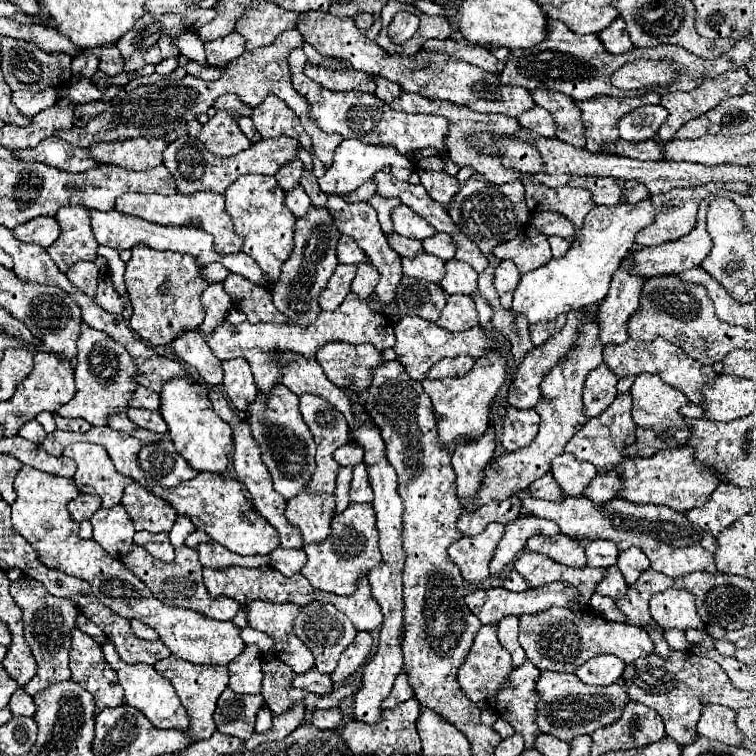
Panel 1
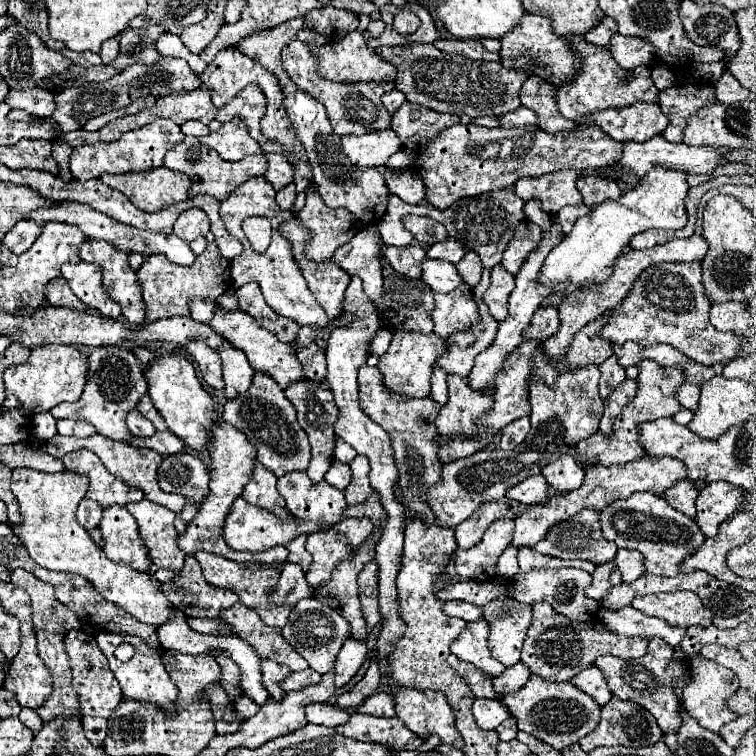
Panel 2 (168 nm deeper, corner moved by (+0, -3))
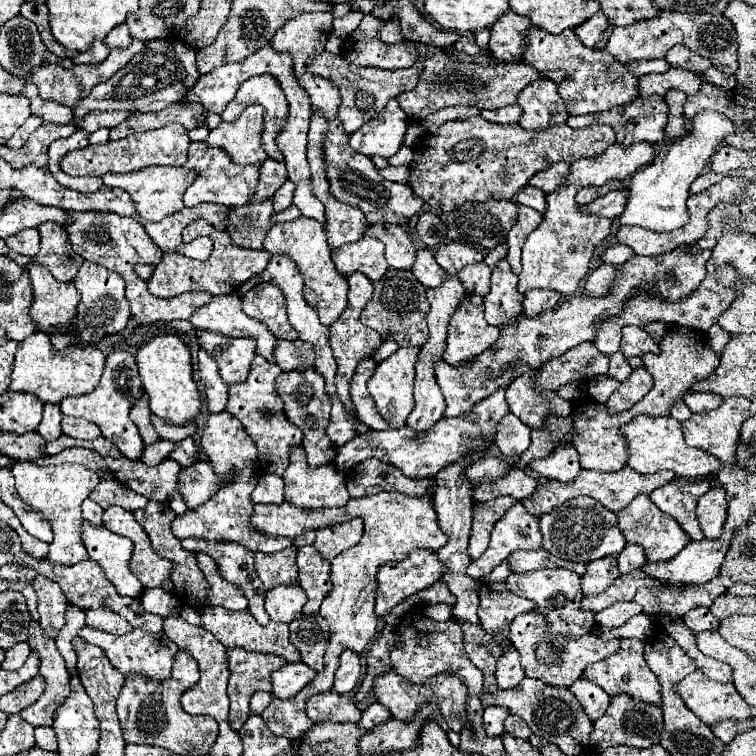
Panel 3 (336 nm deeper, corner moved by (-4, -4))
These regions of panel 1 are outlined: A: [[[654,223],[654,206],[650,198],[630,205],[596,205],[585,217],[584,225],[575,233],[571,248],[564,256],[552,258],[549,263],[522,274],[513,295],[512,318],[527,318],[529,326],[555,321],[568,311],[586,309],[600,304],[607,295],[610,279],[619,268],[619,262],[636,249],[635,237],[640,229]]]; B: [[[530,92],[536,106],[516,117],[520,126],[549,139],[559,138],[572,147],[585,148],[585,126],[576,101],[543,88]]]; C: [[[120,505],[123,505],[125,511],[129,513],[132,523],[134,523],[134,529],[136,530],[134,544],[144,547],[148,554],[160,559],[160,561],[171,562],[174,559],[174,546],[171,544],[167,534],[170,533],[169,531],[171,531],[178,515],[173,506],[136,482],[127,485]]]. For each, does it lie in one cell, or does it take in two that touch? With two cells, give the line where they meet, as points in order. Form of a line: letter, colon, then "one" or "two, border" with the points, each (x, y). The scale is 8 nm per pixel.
A: one
B: two, border (536, 106), (545, 108), (552, 115), (555, 123), (556, 137)
C: two, border (136, 532), (154, 533), (162, 531), (168, 533)

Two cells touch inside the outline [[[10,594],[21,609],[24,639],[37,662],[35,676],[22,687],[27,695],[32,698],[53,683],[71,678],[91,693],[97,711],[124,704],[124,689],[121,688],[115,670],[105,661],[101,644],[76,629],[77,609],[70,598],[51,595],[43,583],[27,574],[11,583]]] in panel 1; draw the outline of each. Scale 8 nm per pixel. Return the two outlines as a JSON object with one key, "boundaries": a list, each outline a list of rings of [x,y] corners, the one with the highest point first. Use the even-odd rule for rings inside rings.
{"boundaries":[[[[27,574],[11,583],[10,594],[21,609],[24,639],[37,662],[35,676],[22,687],[32,698],[53,683],[60,683],[71,677],[69,653],[72,647],[71,632],[76,628],[77,609],[70,598],[51,595],[43,583],[28,577]]],[[[76,628],[71,632],[71,643],[70,678],[91,693],[97,711],[124,704],[124,689],[105,661],[101,644]]]]}

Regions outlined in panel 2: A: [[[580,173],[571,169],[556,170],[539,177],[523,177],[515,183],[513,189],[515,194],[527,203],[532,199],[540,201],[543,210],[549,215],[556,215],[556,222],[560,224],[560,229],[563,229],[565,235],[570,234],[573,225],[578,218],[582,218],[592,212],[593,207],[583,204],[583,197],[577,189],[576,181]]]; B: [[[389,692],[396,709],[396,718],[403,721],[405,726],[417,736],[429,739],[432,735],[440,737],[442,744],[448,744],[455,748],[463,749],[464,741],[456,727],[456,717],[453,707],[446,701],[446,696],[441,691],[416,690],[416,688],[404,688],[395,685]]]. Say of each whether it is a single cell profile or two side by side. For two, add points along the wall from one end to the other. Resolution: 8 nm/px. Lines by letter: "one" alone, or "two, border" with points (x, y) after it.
A: two, border (582, 204), (565, 205), (556, 215)
B: one

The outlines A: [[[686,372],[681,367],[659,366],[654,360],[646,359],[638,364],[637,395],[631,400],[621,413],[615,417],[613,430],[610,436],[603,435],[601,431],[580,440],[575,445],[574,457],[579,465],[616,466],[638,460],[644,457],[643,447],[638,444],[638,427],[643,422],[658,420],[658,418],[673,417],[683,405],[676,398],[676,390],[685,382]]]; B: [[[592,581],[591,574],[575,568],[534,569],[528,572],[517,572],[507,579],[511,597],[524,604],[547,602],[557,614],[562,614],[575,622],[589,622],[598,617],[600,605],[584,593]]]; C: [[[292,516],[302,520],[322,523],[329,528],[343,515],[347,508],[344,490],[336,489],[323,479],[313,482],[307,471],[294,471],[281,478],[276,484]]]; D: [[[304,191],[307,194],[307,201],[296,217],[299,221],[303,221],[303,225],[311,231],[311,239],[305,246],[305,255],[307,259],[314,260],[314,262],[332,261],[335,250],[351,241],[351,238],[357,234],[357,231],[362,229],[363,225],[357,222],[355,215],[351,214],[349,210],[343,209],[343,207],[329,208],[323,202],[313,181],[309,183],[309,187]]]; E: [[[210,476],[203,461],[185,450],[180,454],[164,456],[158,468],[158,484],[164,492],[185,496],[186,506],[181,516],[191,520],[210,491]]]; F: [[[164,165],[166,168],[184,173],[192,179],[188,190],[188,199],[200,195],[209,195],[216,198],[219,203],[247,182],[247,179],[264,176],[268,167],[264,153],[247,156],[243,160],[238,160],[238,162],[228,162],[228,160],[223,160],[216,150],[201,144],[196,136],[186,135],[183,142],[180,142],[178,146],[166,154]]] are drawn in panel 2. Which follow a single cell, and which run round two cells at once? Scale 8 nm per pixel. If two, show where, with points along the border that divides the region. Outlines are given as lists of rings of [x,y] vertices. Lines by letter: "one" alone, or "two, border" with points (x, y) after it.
A: one
B: one
C: one
D: one
E: one
F: one

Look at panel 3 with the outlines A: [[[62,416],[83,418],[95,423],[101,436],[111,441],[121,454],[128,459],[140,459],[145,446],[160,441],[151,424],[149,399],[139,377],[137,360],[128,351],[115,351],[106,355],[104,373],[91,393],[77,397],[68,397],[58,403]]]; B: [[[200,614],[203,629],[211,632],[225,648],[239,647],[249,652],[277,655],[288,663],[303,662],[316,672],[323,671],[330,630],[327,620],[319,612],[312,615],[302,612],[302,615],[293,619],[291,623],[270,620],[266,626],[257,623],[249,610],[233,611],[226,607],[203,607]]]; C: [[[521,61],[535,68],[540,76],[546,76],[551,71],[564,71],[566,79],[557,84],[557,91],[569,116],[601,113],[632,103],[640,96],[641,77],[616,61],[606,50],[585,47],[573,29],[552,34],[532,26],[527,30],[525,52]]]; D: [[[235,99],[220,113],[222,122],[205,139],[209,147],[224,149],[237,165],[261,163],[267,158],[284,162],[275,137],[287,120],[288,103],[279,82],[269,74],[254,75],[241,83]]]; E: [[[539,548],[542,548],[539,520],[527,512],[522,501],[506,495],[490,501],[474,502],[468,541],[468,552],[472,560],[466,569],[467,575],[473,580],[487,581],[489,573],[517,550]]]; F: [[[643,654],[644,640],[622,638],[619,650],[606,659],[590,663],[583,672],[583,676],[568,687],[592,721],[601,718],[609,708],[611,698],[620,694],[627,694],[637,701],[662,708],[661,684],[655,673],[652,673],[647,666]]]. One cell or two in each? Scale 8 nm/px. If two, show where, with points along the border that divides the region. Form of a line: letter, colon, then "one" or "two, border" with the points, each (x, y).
A: two, border (144, 394), (130, 407), (128, 417), (136, 426), (146, 445)
B: two, border (288, 623), (289, 641), (300, 654), (302, 661)
C: one
D: two, border (222, 122), (232, 122), (249, 104), (258, 104), (263, 110), (260, 144), (268, 157)
E: two, border (517, 499), (490, 530), (486, 548), (478, 557), (472, 560)
F: two, border (583, 676), (596, 682), (611, 697)

